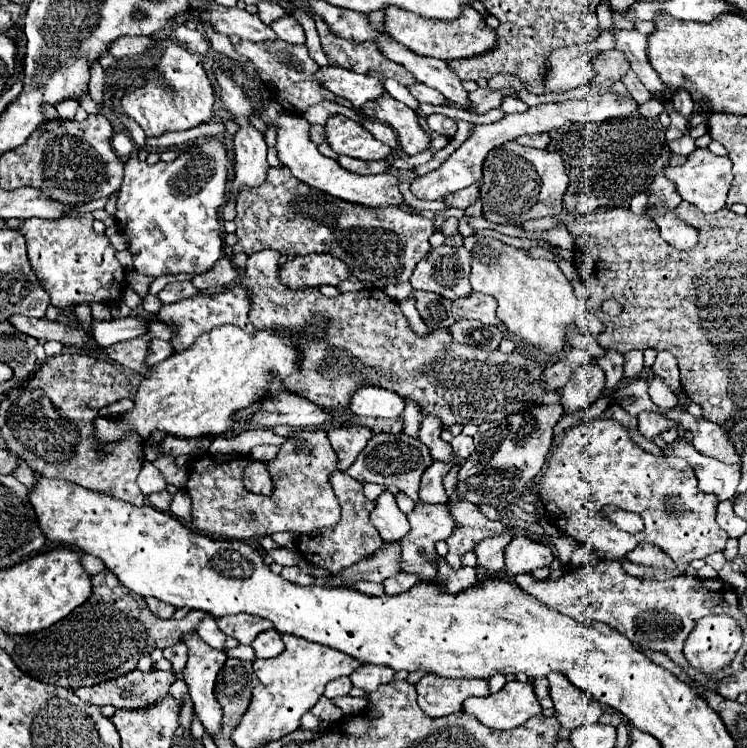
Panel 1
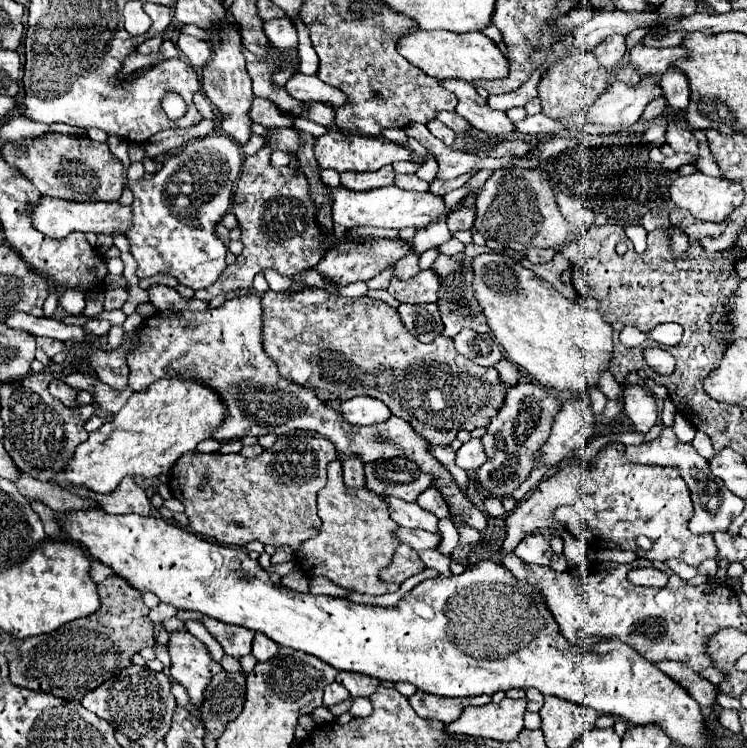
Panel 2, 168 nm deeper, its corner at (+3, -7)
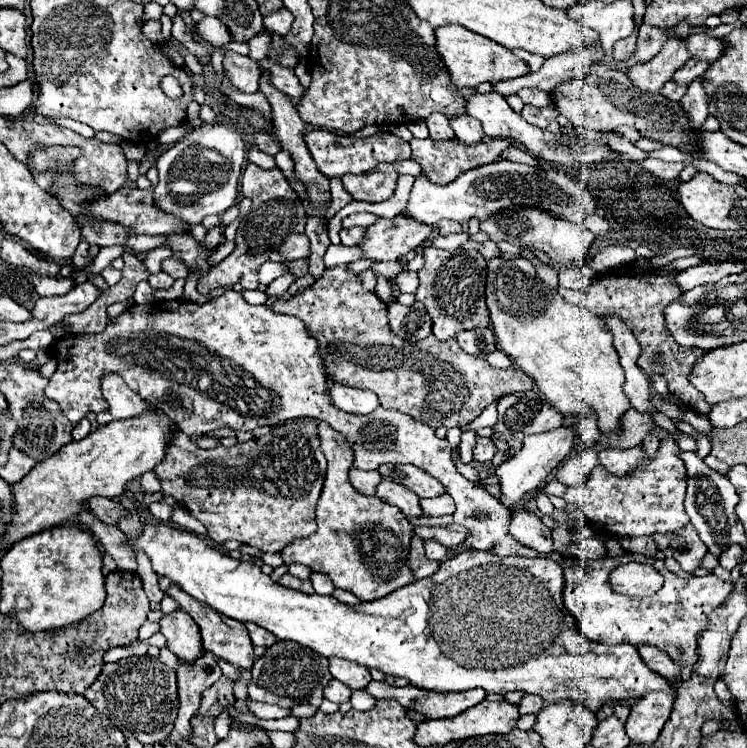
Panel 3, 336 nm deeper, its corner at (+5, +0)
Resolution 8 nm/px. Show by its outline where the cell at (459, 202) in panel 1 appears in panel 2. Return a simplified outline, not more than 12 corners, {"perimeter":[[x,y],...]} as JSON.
{"perimeter":[[461,206],[447,216],[451,232],[469,230],[475,210]]}

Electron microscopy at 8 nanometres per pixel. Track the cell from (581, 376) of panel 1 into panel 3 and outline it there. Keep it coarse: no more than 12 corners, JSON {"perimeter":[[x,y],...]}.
{"perimeter":[[575,431],[525,437],[495,469],[499,501],[511,509],[571,453]]}

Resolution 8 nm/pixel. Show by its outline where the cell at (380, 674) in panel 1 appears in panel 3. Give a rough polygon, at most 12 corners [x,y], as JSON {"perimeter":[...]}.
{"perimeter":[[339,657],[329,659],[335,679],[353,691],[372,680],[366,667]]}

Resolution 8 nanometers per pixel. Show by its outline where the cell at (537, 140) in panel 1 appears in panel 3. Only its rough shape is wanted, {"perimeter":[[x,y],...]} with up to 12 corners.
{"perimeter":[[507,139],[411,141],[411,161],[437,185],[493,163]]}

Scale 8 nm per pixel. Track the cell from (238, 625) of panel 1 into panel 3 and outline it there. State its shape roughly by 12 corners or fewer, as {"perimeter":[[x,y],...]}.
{"perimeter":[[165,591],[201,629],[203,647],[235,667],[255,663],[247,627],[189,599]]}

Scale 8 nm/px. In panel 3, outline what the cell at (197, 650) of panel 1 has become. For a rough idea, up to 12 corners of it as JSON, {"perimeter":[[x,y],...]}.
{"perimeter":[[177,609],[159,625],[181,663],[203,655],[199,627]]}

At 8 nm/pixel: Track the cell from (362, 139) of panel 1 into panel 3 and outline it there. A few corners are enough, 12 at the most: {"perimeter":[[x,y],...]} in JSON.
{"perimeter":[[313,129],[307,149],[325,177],[359,175],[379,163],[409,159],[393,133],[355,141]]}

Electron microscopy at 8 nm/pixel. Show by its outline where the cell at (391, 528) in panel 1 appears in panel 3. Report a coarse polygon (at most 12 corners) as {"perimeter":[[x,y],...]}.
{"perimeter":[[415,527],[421,539],[435,537],[445,547],[459,547],[469,537],[465,527]]}

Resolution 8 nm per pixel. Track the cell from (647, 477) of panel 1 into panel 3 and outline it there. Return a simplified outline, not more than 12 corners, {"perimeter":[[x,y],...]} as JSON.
{"perimeter":[[667,437],[629,477],[595,467],[579,511],[595,533],[685,527],[687,471]]}

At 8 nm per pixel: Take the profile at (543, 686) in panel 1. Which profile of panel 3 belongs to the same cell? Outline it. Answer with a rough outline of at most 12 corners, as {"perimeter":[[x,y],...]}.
{"perimeter":[[523,695],[519,713],[537,715],[545,701],[537,695]]}

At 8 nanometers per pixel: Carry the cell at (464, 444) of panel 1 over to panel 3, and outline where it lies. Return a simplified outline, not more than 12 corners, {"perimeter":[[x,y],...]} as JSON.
{"perimeter":[[477,437],[473,459],[489,463],[497,447],[489,437]]}

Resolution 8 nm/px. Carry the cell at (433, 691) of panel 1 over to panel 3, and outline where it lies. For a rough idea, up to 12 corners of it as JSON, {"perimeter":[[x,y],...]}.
{"perimeter":[[371,681],[375,699],[395,699],[427,719],[455,717],[479,705],[483,689],[437,693]]}

